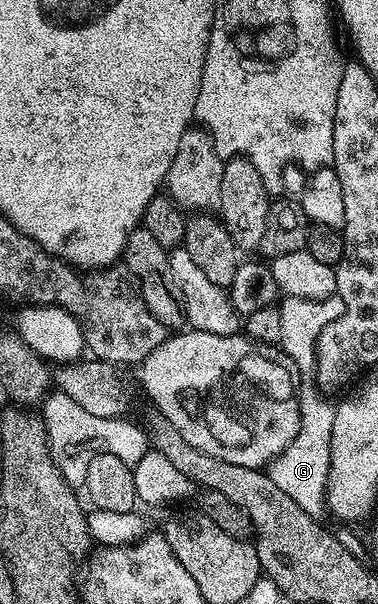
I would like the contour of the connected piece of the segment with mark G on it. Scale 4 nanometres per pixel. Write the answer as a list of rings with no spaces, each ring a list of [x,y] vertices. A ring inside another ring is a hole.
[[[339,296],[322,300],[302,300],[301,298],[281,297],[278,302],[282,316],[282,336],[278,343],[279,349],[294,360],[300,373],[300,428],[296,439],[287,449],[272,460],[266,473],[302,512],[317,520],[326,514],[326,495],[328,492],[328,473],[330,472],[330,440],[334,432],[334,412],[336,407],[333,399],[320,398],[322,386],[316,376],[316,341],[326,324],[338,320],[344,315],[344,305]]]

